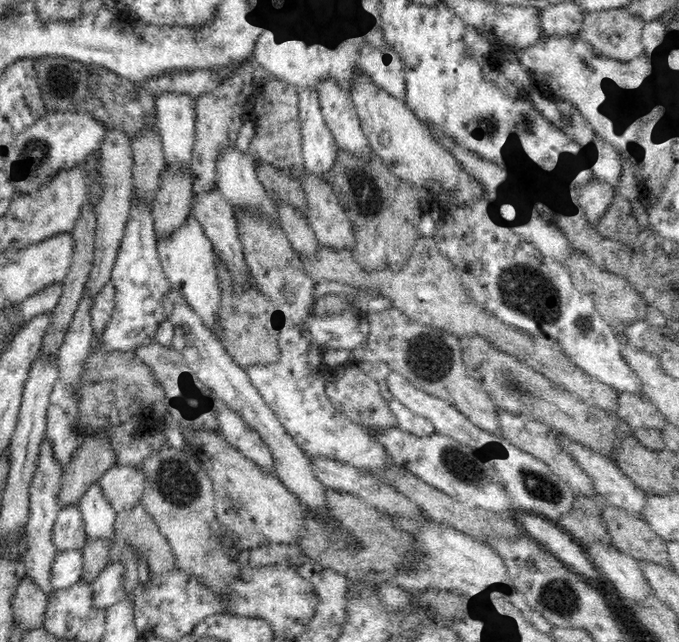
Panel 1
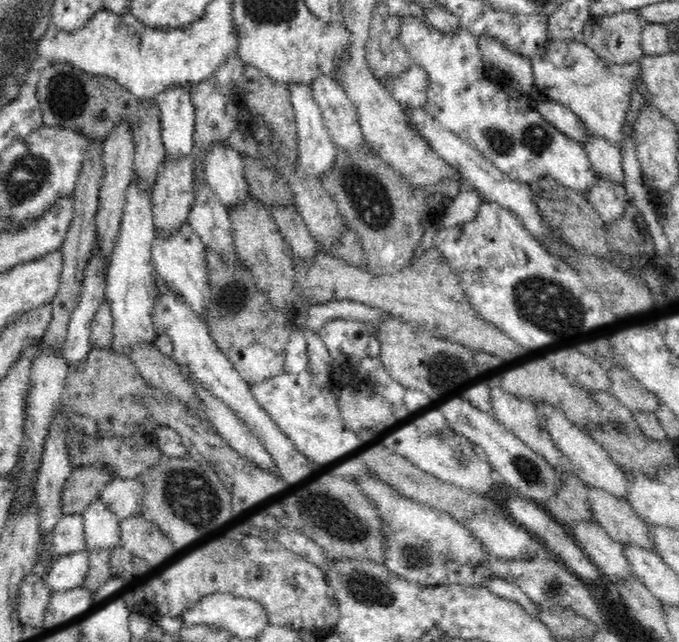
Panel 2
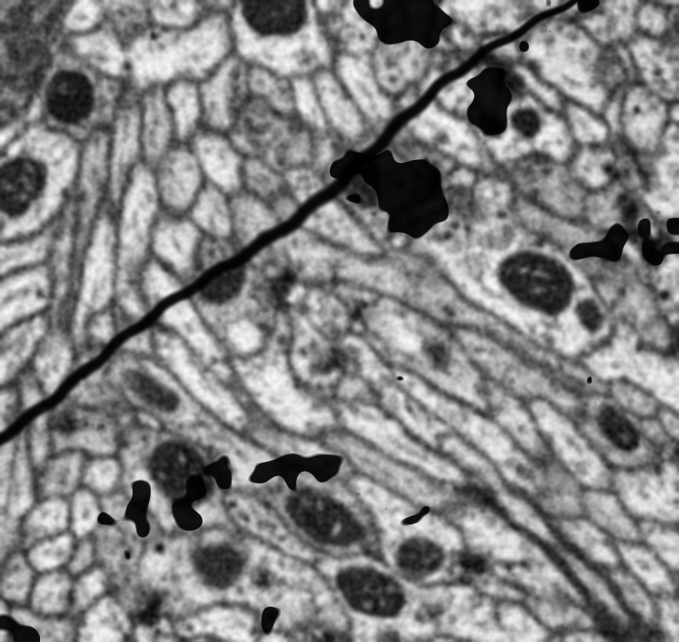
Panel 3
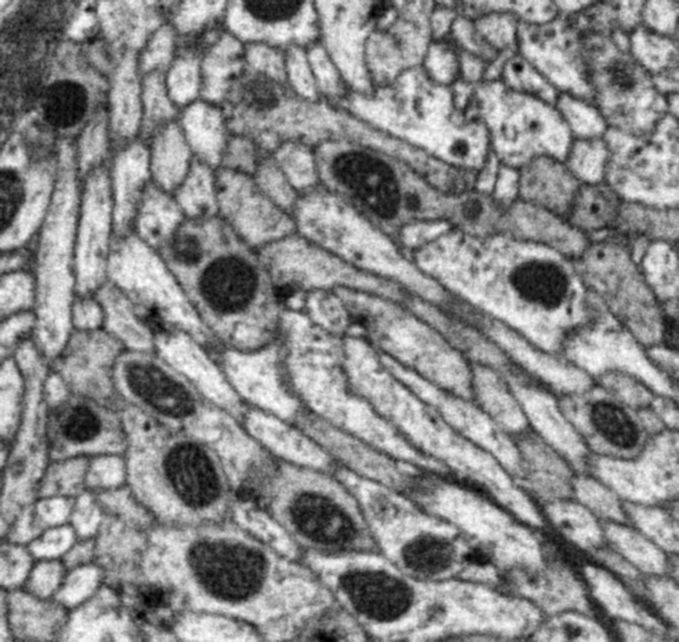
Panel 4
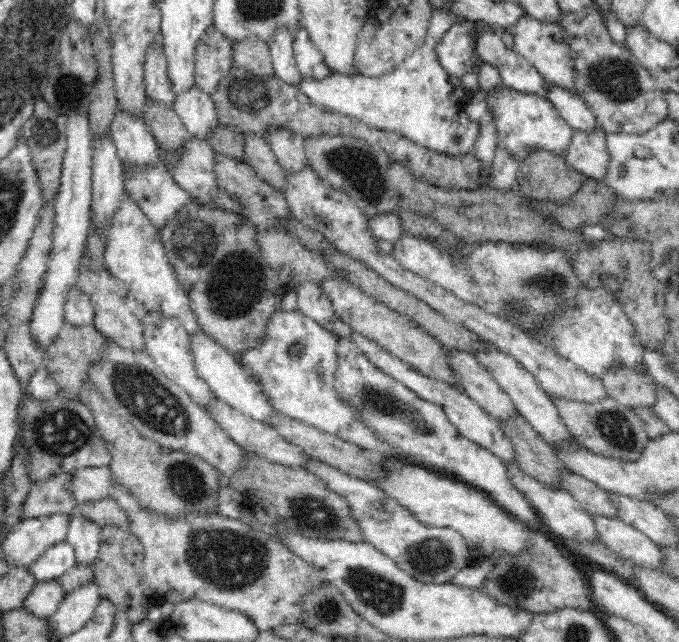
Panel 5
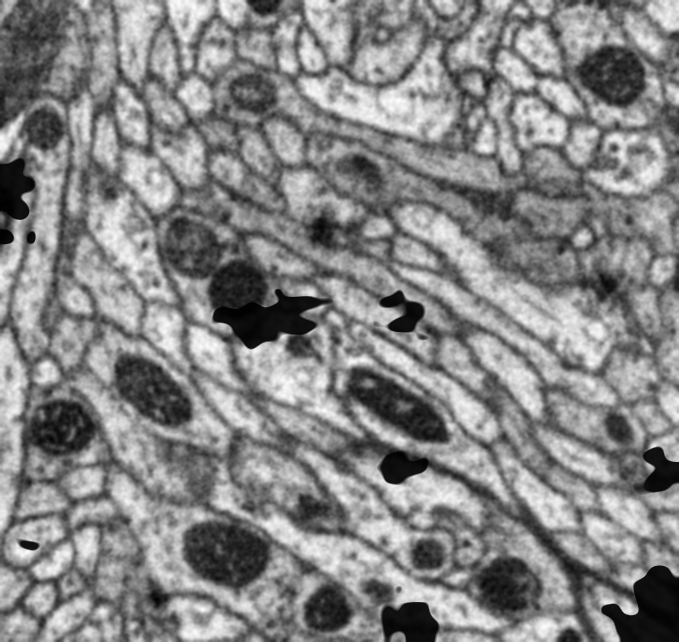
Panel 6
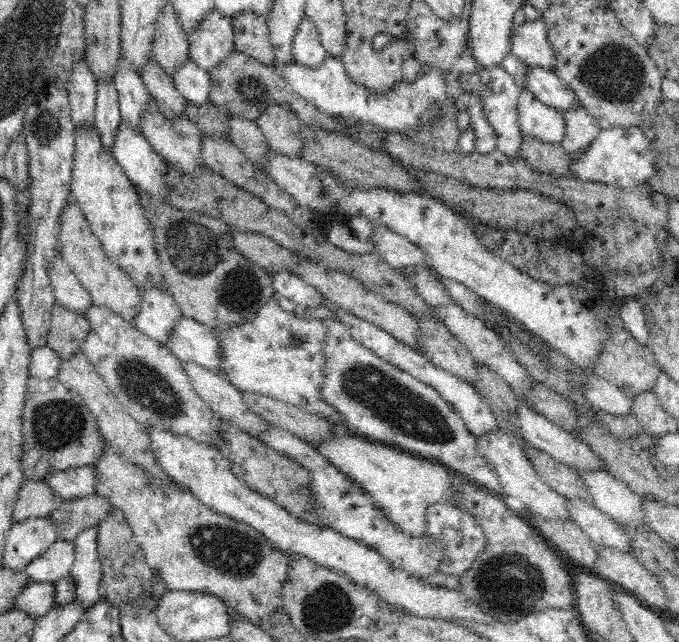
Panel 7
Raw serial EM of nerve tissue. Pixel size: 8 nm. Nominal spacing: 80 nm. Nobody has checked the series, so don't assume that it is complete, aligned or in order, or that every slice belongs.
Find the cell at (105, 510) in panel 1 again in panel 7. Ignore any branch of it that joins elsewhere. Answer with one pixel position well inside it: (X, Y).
(87, 571)

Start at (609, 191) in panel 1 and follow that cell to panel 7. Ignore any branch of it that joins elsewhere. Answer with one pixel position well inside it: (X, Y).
(581, 128)

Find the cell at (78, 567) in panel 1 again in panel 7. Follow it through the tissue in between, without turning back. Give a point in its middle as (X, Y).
(58, 563)

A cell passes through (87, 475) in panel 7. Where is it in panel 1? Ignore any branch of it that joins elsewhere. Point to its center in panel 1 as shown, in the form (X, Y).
(123, 488)

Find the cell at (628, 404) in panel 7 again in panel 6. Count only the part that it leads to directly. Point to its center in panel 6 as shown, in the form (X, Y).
(589, 388)

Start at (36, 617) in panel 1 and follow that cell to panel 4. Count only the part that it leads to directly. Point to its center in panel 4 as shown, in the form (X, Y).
(8, 564)

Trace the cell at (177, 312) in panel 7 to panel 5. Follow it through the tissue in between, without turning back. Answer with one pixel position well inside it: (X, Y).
(166, 341)

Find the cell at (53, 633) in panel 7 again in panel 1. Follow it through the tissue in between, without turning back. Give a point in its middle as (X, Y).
(111, 587)

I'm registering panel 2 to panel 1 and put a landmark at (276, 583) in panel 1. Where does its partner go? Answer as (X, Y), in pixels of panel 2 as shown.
(277, 566)

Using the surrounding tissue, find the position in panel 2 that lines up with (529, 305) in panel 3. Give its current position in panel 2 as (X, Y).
(542, 329)

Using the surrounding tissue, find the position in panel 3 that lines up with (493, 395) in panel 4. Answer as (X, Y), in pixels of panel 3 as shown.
(494, 395)

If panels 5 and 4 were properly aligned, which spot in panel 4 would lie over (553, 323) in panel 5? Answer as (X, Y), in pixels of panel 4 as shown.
(551, 320)

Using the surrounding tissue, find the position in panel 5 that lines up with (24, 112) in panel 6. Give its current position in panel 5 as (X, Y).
(25, 116)

